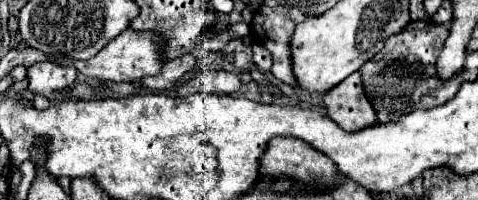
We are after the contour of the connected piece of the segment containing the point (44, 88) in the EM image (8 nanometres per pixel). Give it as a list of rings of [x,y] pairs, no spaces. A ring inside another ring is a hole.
[[[39,61],[33,67],[27,67],[29,91],[41,93],[47,99],[59,99],[65,87],[71,87],[77,79],[75,67],[61,67],[55,61]]]

